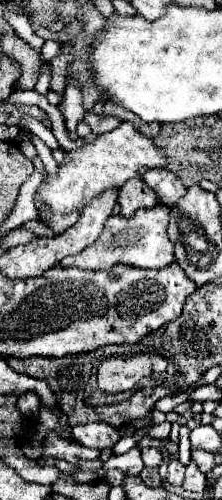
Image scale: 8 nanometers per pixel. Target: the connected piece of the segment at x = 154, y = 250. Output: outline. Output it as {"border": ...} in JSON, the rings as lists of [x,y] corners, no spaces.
{"border":[[[157,203],[151,209],[141,209],[135,213],[135,217],[121,217],[113,215],[101,233],[101,237],[87,247],[85,251],[65,257],[61,261],[61,267],[79,267],[79,269],[111,269],[117,263],[123,265],[135,265],[143,269],[161,269],[175,261],[171,239],[167,237],[167,225],[169,225],[169,207],[163,203]]]}

